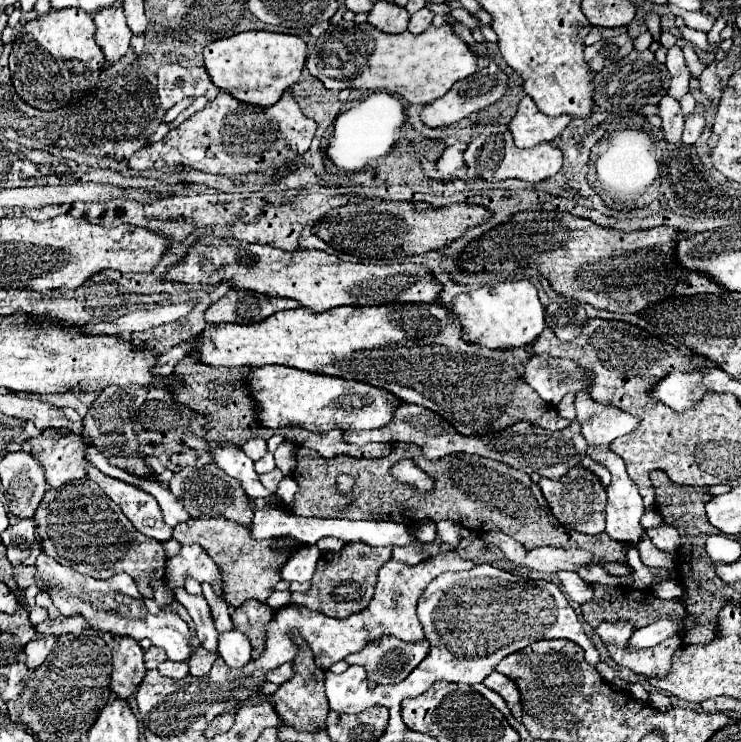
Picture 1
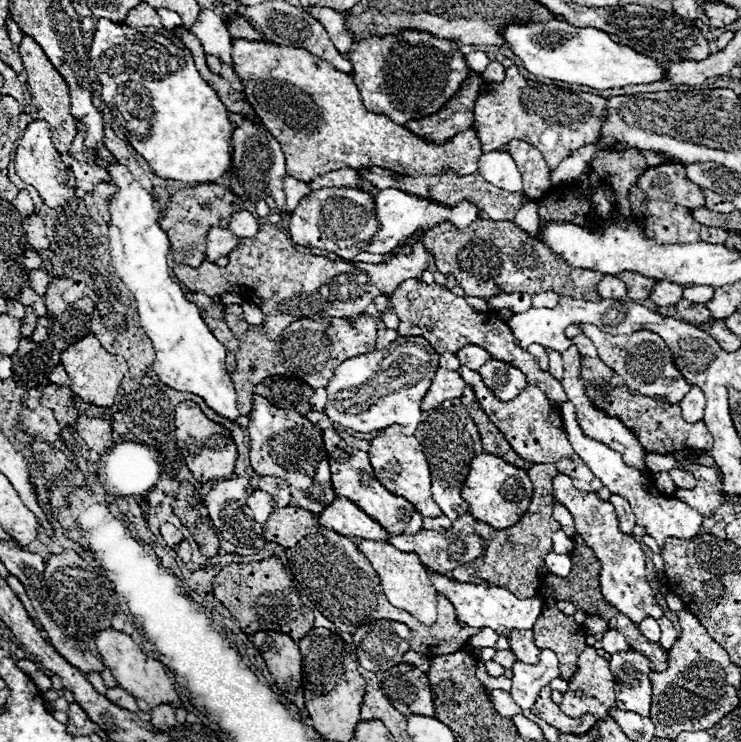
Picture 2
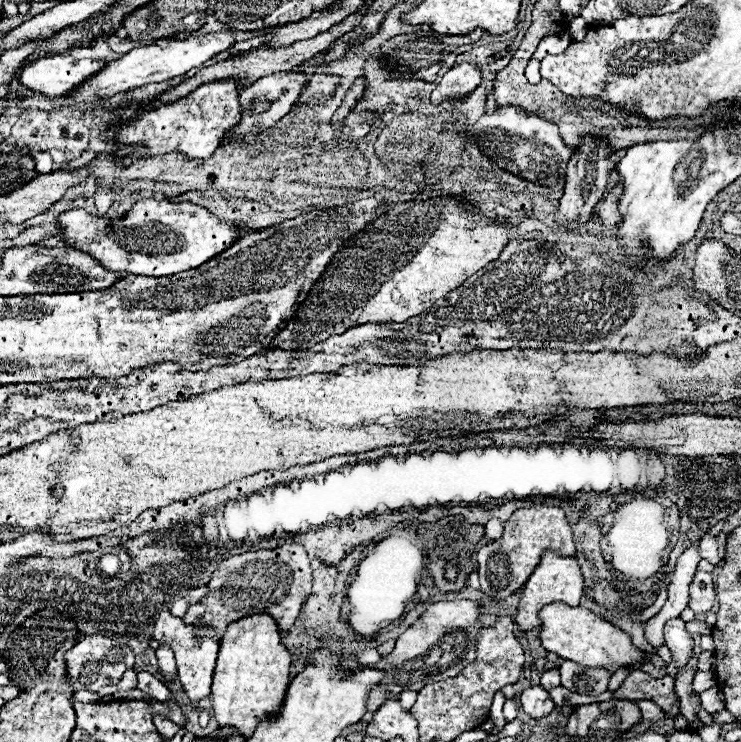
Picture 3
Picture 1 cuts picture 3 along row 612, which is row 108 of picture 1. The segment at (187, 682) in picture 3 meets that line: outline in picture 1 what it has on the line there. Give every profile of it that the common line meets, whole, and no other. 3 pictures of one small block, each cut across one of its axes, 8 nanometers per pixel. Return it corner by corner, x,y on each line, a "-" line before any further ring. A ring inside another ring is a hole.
166,64
156,72
156,76
162,110
170,110
184,98
204,96
208,102
212,102
220,92
212,84
204,68
184,68
180,64

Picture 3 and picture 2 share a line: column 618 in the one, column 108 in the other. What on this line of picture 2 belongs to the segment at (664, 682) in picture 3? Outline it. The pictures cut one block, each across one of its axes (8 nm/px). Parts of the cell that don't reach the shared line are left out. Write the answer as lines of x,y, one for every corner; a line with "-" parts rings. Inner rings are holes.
120,686
108,688
104,696
108,696
108,700
112,700
112,704
116,704
118,708
124,708
124,710
130,710
130,712
138,712
136,700
128,692
124,692

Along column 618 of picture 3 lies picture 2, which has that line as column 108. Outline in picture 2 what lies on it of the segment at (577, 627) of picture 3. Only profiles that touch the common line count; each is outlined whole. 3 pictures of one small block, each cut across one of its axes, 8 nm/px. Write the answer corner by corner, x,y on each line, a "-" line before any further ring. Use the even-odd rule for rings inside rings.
108,628
108,630
96,632
94,640
96,640
96,648
98,648
100,656
102,656
104,666
112,672
114,680
118,682
118,686
124,688
130,696
142,698
152,708
154,706
162,706
162,704
172,704
174,708
182,706
182,700
180,700
178,692
174,690
172,680
166,674
166,666
160,664
158,660
146,658
146,654
140,650
140,646
128,634
118,632
114,628

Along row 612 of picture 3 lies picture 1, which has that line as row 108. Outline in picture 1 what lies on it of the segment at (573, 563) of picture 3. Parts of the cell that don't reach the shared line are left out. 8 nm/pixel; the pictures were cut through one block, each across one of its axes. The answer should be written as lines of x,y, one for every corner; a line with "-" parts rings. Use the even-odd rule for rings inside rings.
524,96
508,128
518,148
532,148
542,142
552,142
568,124
570,116
550,118
538,110
538,106
534,104
534,100
530,100
530,96

